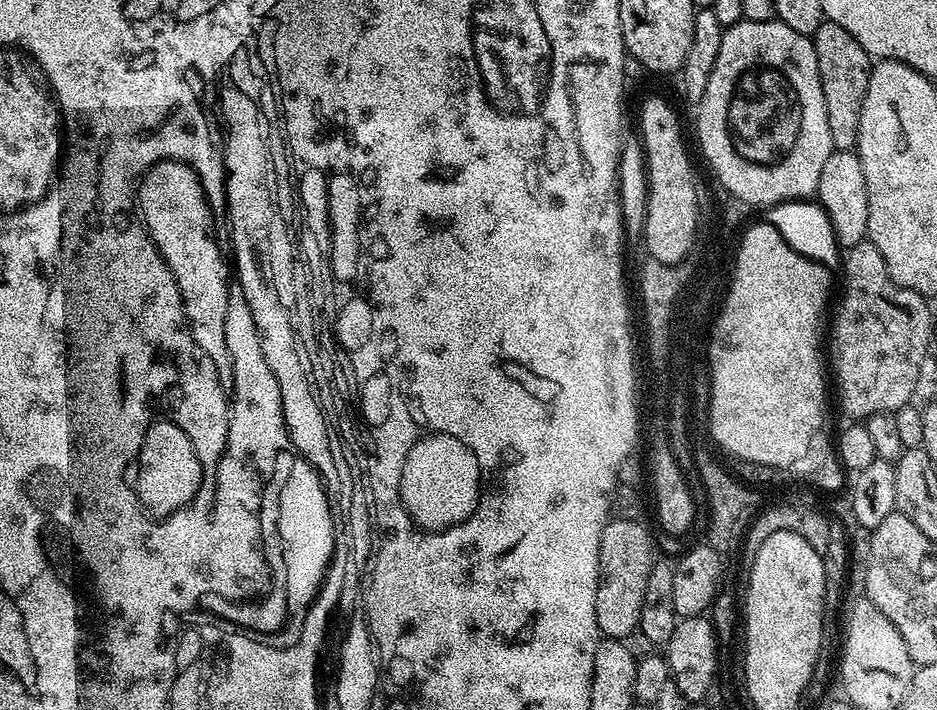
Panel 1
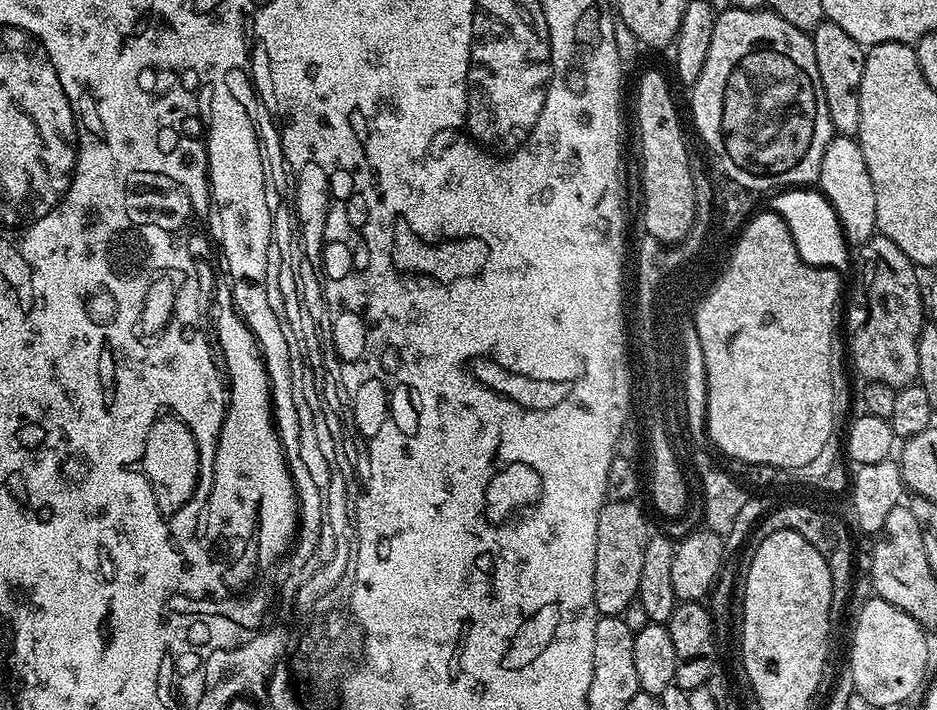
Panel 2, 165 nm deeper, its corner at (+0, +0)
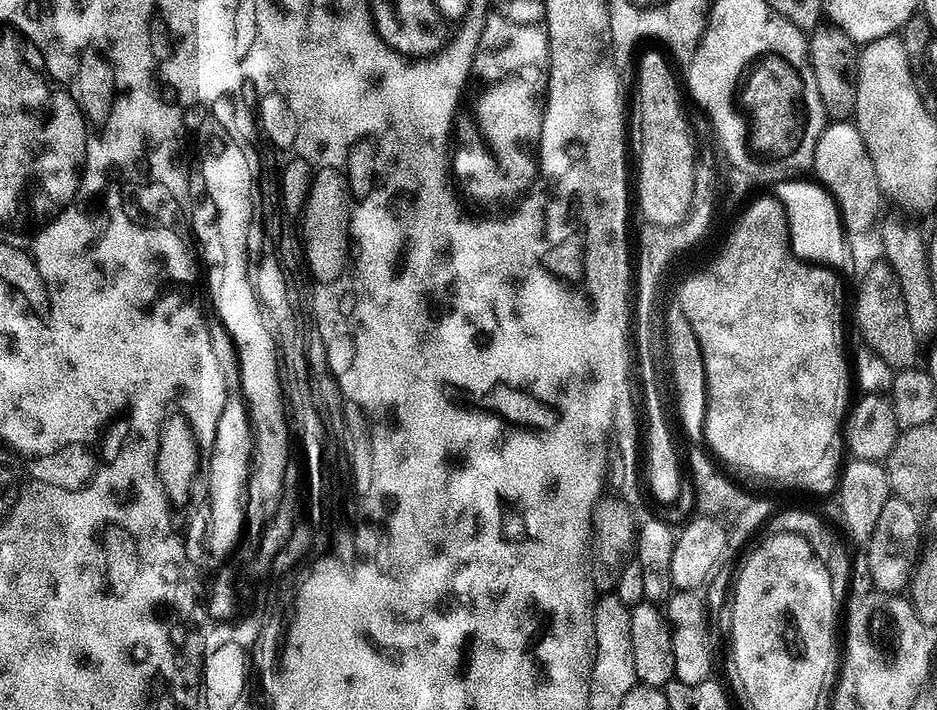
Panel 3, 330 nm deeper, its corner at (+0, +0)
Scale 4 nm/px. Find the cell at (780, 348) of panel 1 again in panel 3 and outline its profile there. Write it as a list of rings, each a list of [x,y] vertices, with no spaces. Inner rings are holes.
[[[775,195],[760,196],[756,201],[749,203],[747,207],[740,212],[738,219],[735,221],[739,227],[739,231],[735,236],[732,236],[731,243],[728,243],[727,251],[724,251],[724,260],[720,260],[720,264],[716,264],[716,268],[712,268],[712,272],[708,272],[708,276],[700,276],[700,280],[692,280],[683,287],[683,305],[684,311],[688,314],[689,320],[696,327],[697,335],[700,335],[700,344],[704,344],[704,356],[708,356],[708,384],[712,384],[712,412],[708,412],[708,436],[711,437],[712,444],[720,449],[720,452],[727,456],[730,460],[735,460],[737,463],[746,464],[747,470],[754,468],[757,475],[760,472],[768,473],[769,476],[780,476],[784,482],[791,481],[792,478],[788,472],[796,474],[796,468],[808,468],[808,464],[812,464],[812,460],[816,460],[816,456],[820,456],[820,452],[824,452],[824,448],[828,448],[828,440],[832,440],[833,430],[841,430],[846,419],[846,413],[850,408],[850,399],[848,400],[848,384],[850,388],[850,364],[844,361],[844,288],[840,285],[841,277],[837,275],[833,269],[823,265],[814,264],[806,260],[800,260],[792,252],[792,239],[788,233],[788,216],[784,213],[783,206],[776,199]]]

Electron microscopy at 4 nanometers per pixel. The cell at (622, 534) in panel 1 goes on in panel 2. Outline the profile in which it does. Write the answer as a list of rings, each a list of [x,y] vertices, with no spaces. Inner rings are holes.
[[[630,501],[612,502],[600,518],[596,539],[594,602],[600,616],[623,616],[632,601],[639,597],[645,555],[644,522],[638,504]]]

